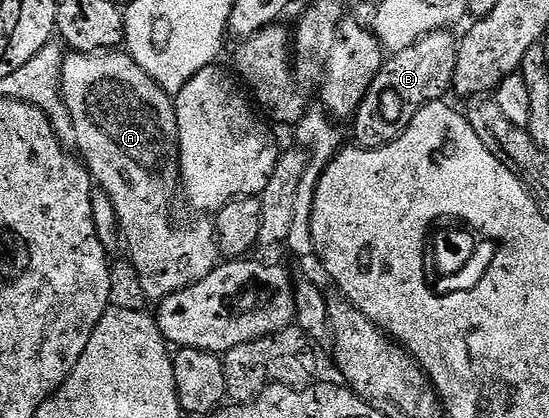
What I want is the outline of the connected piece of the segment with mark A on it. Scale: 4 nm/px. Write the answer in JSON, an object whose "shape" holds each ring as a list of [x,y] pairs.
{"shape":[[[115,49],[113,51],[70,51],[62,61],[62,96],[64,105],[68,105],[68,113],[72,113],[72,125],[76,125],[76,151],[86,170],[89,171],[91,180],[103,191],[108,193],[112,205],[116,209],[118,218],[118,230],[124,240],[124,247],[130,250],[130,263],[138,274],[138,287],[153,301],[167,299],[172,293],[180,289],[188,289],[196,285],[196,281],[204,281],[208,273],[212,273],[220,262],[218,249],[218,236],[214,233],[213,222],[206,217],[198,217],[191,227],[177,227],[174,224],[174,198],[179,198],[180,184],[182,182],[182,170],[178,168],[178,112],[174,110],[174,99],[167,95],[140,65],[125,50]]]}

